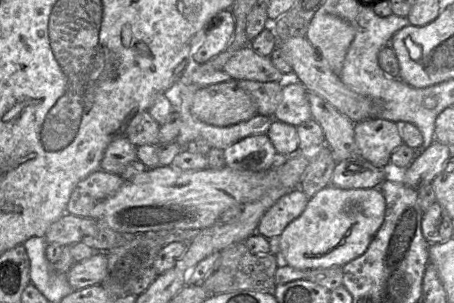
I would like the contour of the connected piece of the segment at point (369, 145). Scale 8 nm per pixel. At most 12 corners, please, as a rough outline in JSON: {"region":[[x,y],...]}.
{"region":[[355,123],[361,157],[378,168],[403,144],[397,123]]}

